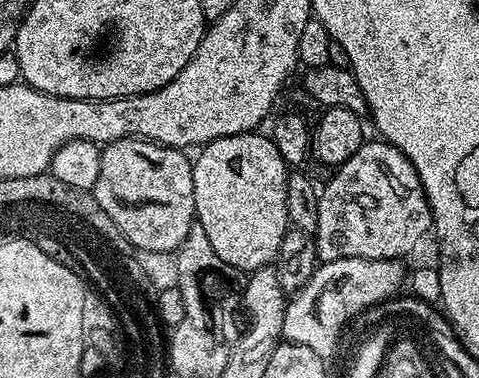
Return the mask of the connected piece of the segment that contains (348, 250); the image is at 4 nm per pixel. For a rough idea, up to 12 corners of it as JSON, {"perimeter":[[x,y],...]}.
{"perimeter":[[366,140],[319,193],[317,256],[396,261],[430,236],[415,167]]}

